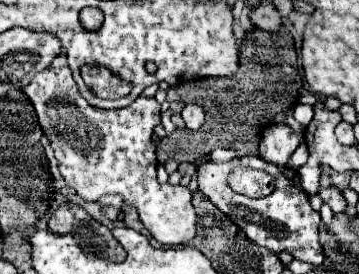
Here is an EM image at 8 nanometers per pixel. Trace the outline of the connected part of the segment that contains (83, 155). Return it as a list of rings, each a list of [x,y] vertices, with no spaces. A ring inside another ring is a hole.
[[[65,54],[57,56],[45,72],[33,76],[25,94],[33,102],[43,134],[55,150],[61,176],[85,200],[95,202],[103,194],[123,196],[129,206],[139,210],[143,226],[161,246],[179,246],[195,238],[197,216],[189,188],[157,182],[153,128],[161,122],[161,106],[155,98],[141,96],[119,110],[93,108],[79,94]]]

